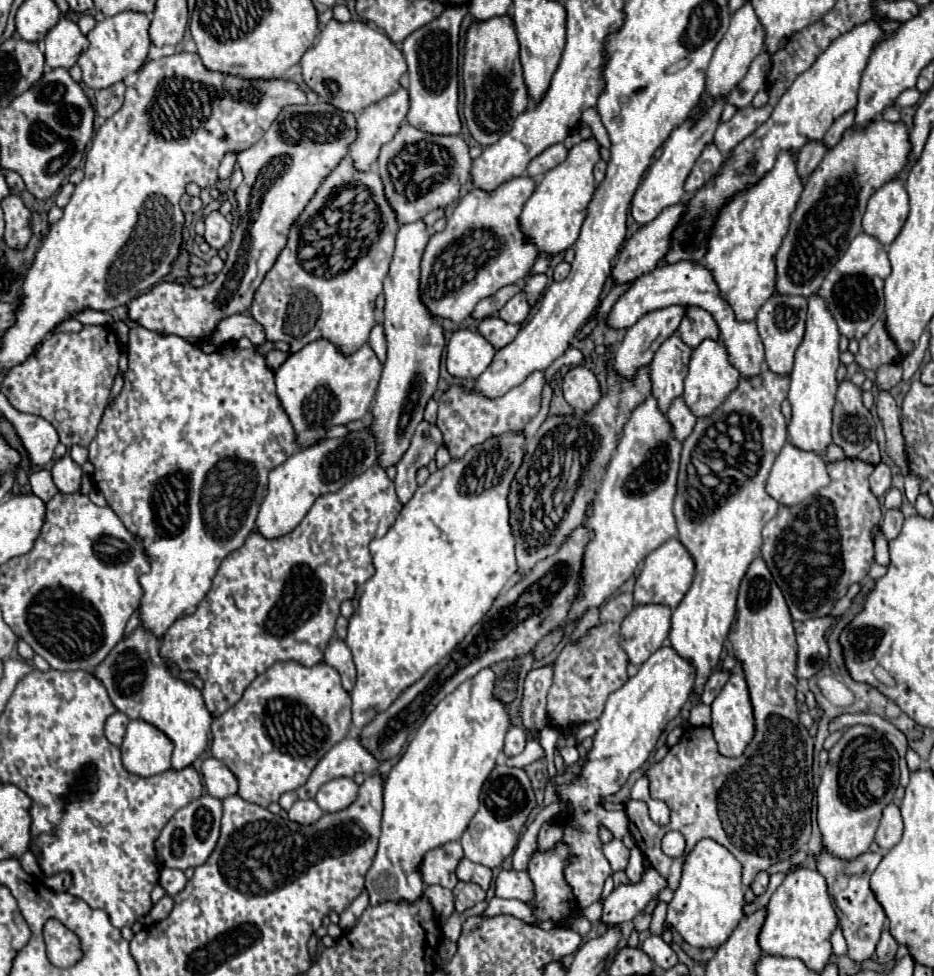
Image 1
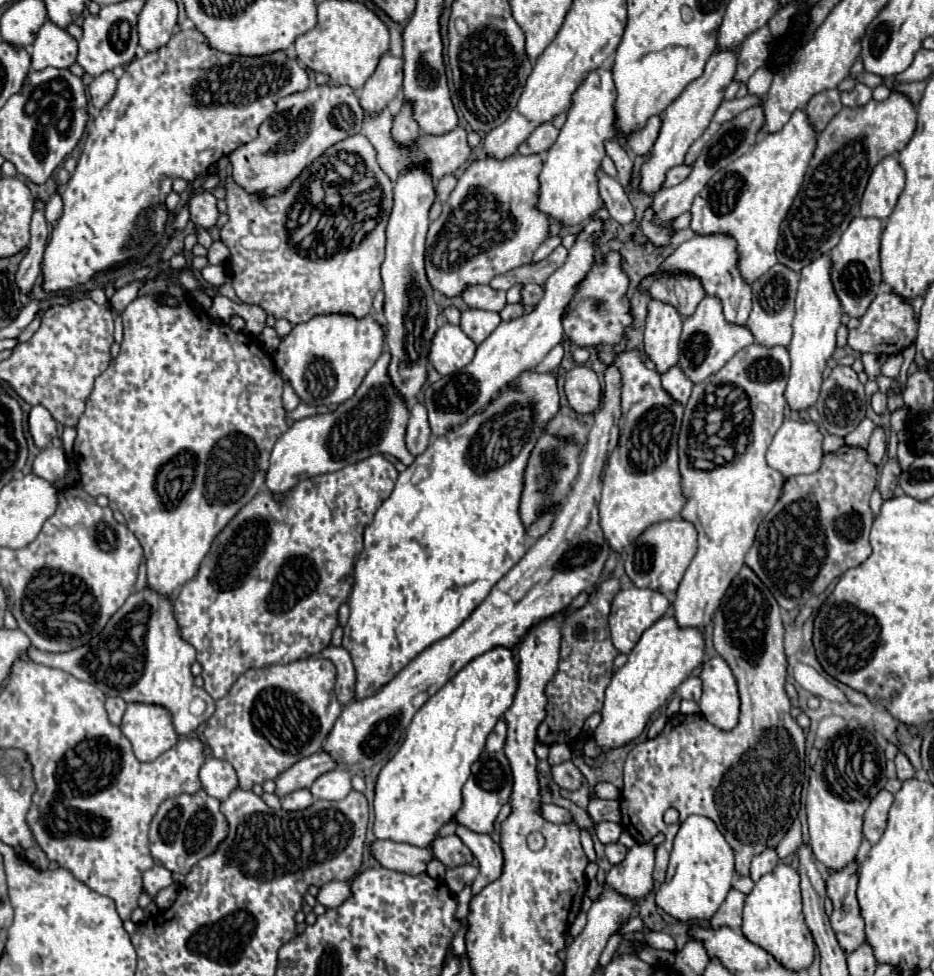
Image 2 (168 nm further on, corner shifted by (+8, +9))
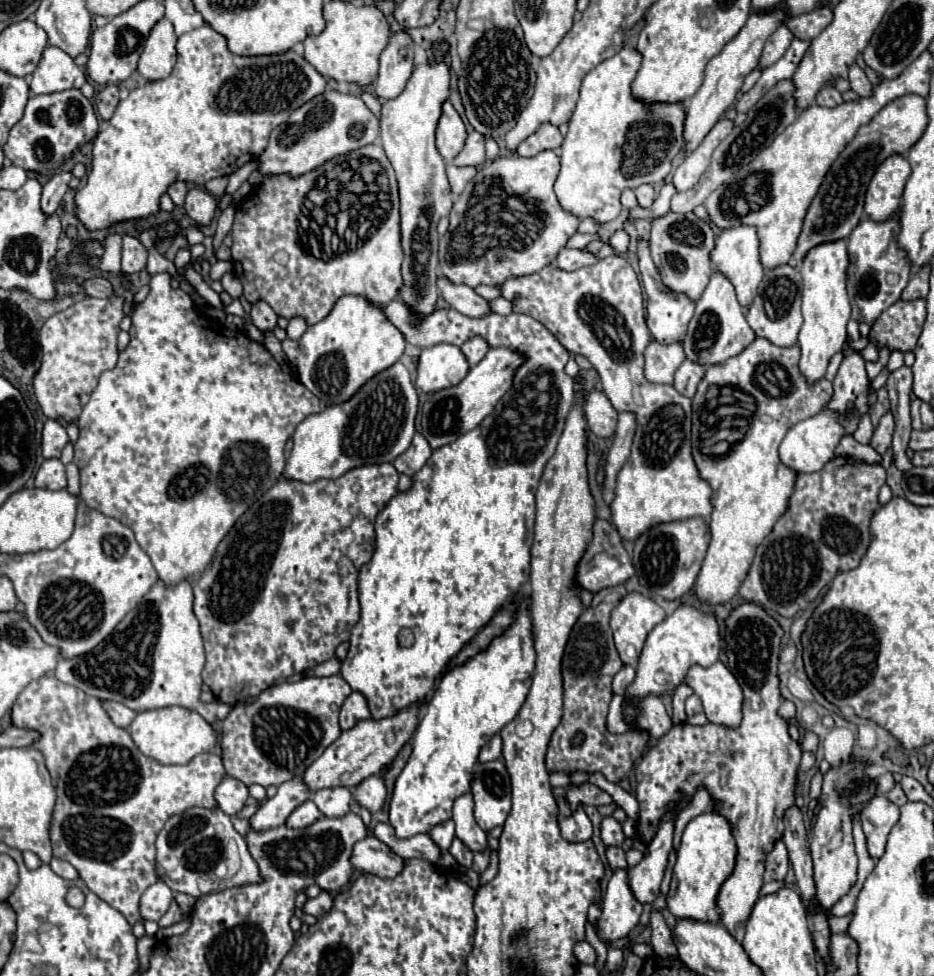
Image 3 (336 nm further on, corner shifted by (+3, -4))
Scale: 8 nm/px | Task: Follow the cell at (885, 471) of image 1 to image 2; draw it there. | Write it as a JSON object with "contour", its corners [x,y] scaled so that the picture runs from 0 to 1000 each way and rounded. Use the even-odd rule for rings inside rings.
{"contour":[[[938,438],[934,448],[931,448],[931,456],[929,456],[929,468],[936,476],[942,476],[944,470],[949,468],[949,444],[944,438]]]}

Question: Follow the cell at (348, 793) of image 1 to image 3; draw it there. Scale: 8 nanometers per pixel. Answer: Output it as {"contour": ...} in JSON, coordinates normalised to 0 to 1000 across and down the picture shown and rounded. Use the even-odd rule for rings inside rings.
{"contour":[[[346,807],[346,809],[339,809],[335,814],[335,822],[339,824],[339,828],[352,836],[352,838],[359,838],[359,836],[367,836],[376,830],[376,820],[378,820],[378,814],[374,807]]]}

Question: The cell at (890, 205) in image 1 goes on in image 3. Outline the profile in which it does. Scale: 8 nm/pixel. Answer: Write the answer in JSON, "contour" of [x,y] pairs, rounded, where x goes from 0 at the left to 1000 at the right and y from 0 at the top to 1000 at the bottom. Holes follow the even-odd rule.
{"contour":[[[952,160],[937,176],[928,201],[926,219],[935,227],[950,227],[963,217],[965,199],[973,184],[973,166],[969,160]]]}

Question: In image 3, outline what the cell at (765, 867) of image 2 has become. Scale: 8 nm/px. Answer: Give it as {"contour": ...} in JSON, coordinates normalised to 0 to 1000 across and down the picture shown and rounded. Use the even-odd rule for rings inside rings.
{"contour":[[[834,861],[830,865],[830,869],[821,875],[819,879],[819,895],[817,895],[817,902],[819,904],[828,904],[828,902],[834,902],[838,904],[840,898],[843,898],[843,889],[845,889],[845,877],[843,877],[843,869],[840,865]]]}

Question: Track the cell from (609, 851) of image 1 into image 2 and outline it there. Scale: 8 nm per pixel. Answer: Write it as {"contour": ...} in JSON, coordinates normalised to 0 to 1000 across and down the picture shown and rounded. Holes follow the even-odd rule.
{"contour":[[[645,841],[645,843],[638,845],[638,856],[640,856],[640,860],[642,860],[647,866],[660,864],[662,858],[664,858],[664,853],[666,853],[666,849],[664,849],[664,845],[660,845],[660,843]]]}

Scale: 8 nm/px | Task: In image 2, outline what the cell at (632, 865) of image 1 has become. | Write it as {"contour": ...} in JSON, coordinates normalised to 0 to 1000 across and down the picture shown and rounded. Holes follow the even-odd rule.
{"contour":[[[653,864],[651,868],[649,868],[649,878],[651,878],[651,882],[655,884],[655,886],[660,886],[660,884],[664,884],[668,878],[670,878],[670,868],[668,866],[664,866],[664,864]]]}

